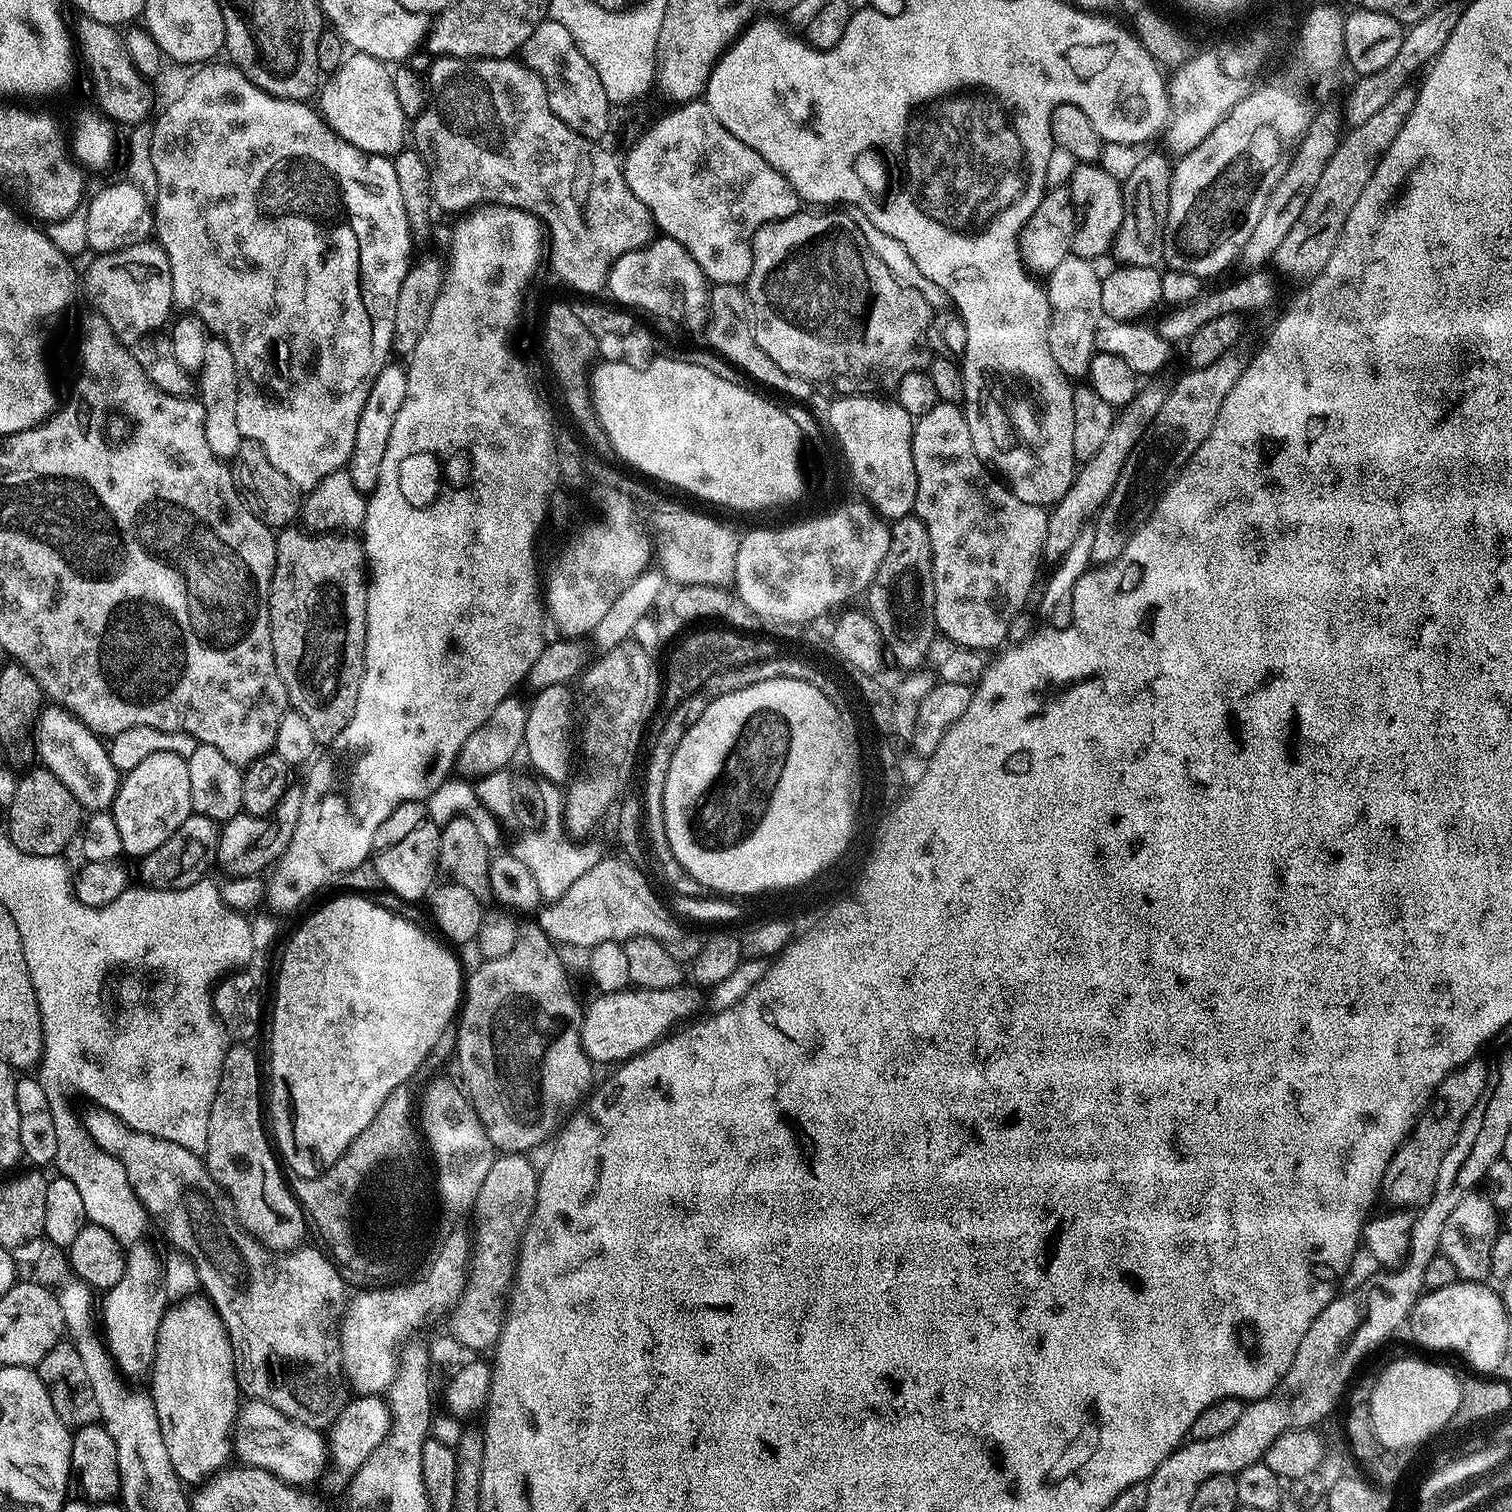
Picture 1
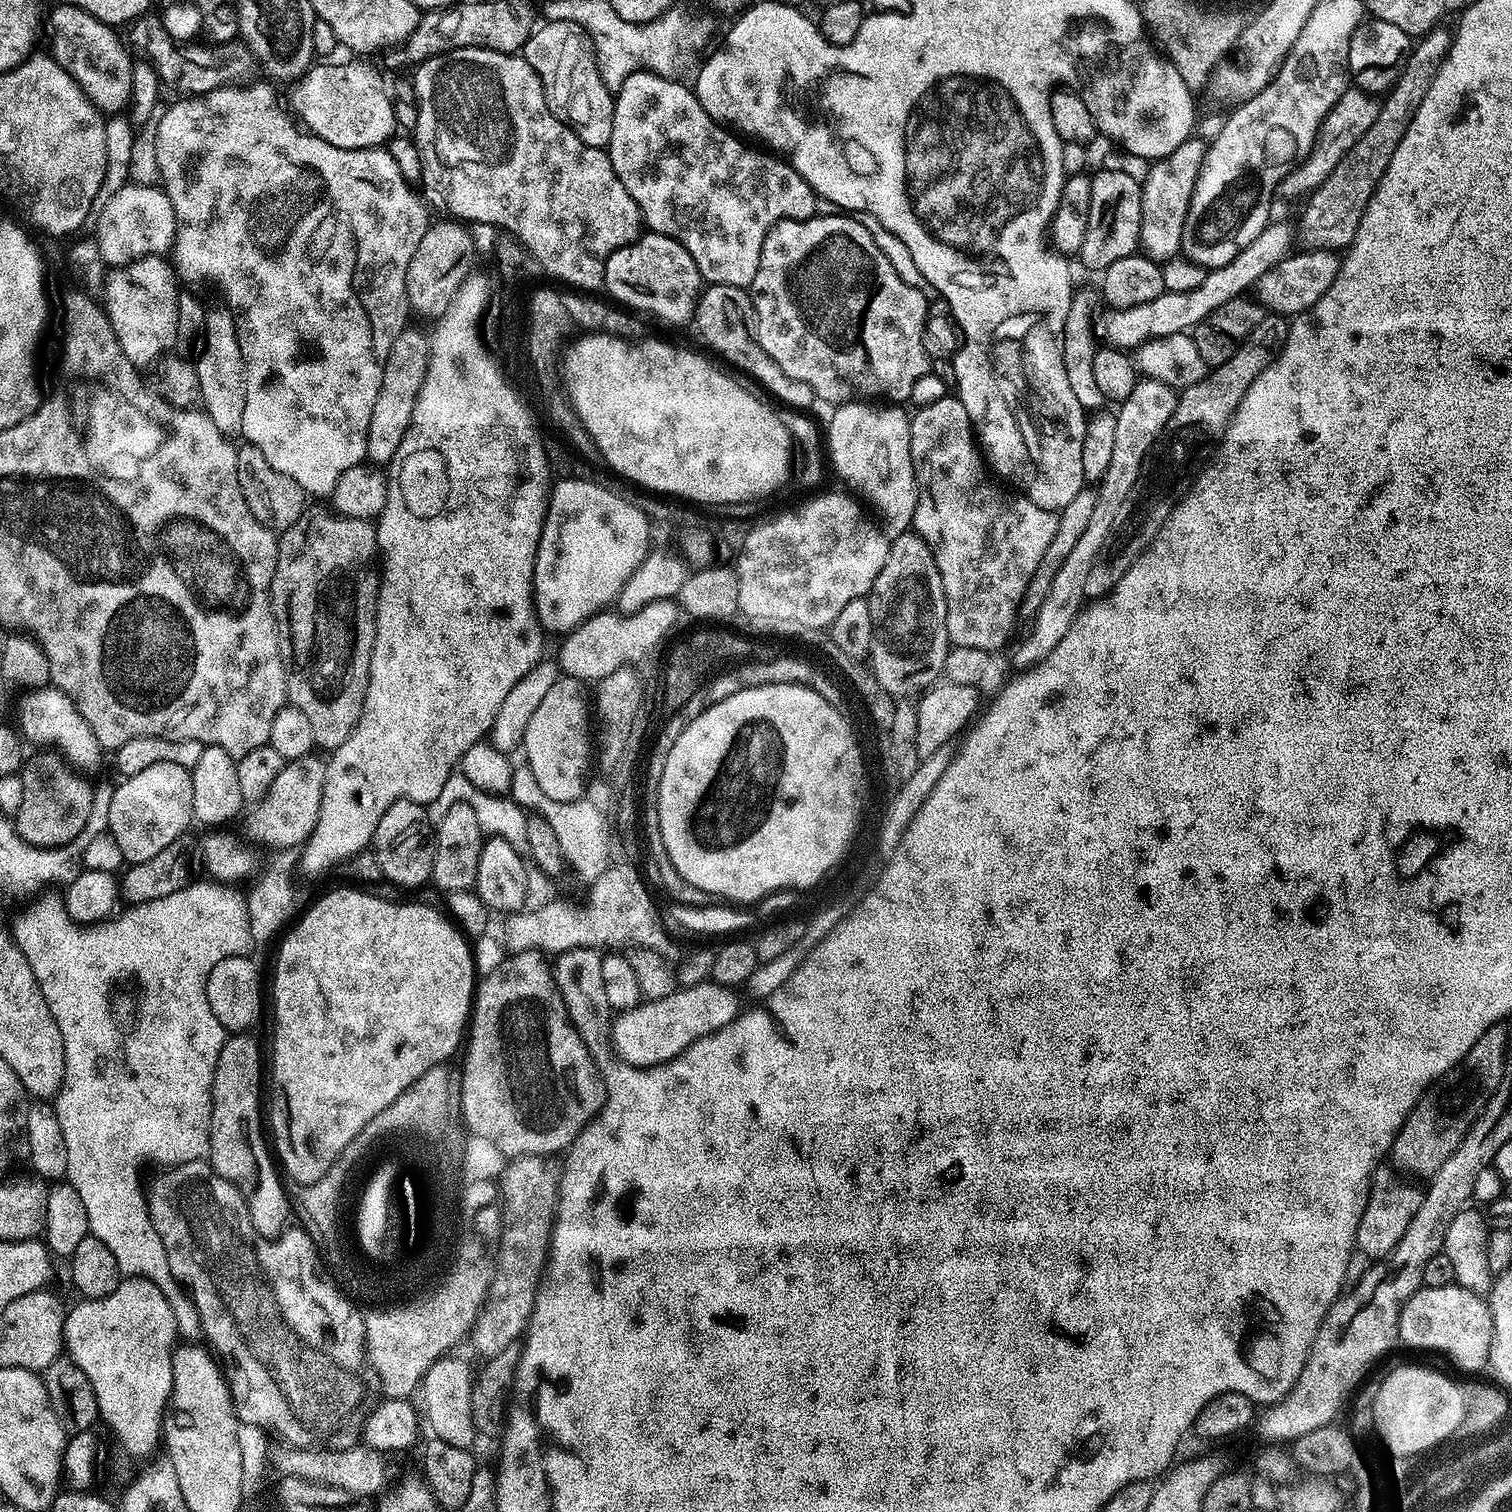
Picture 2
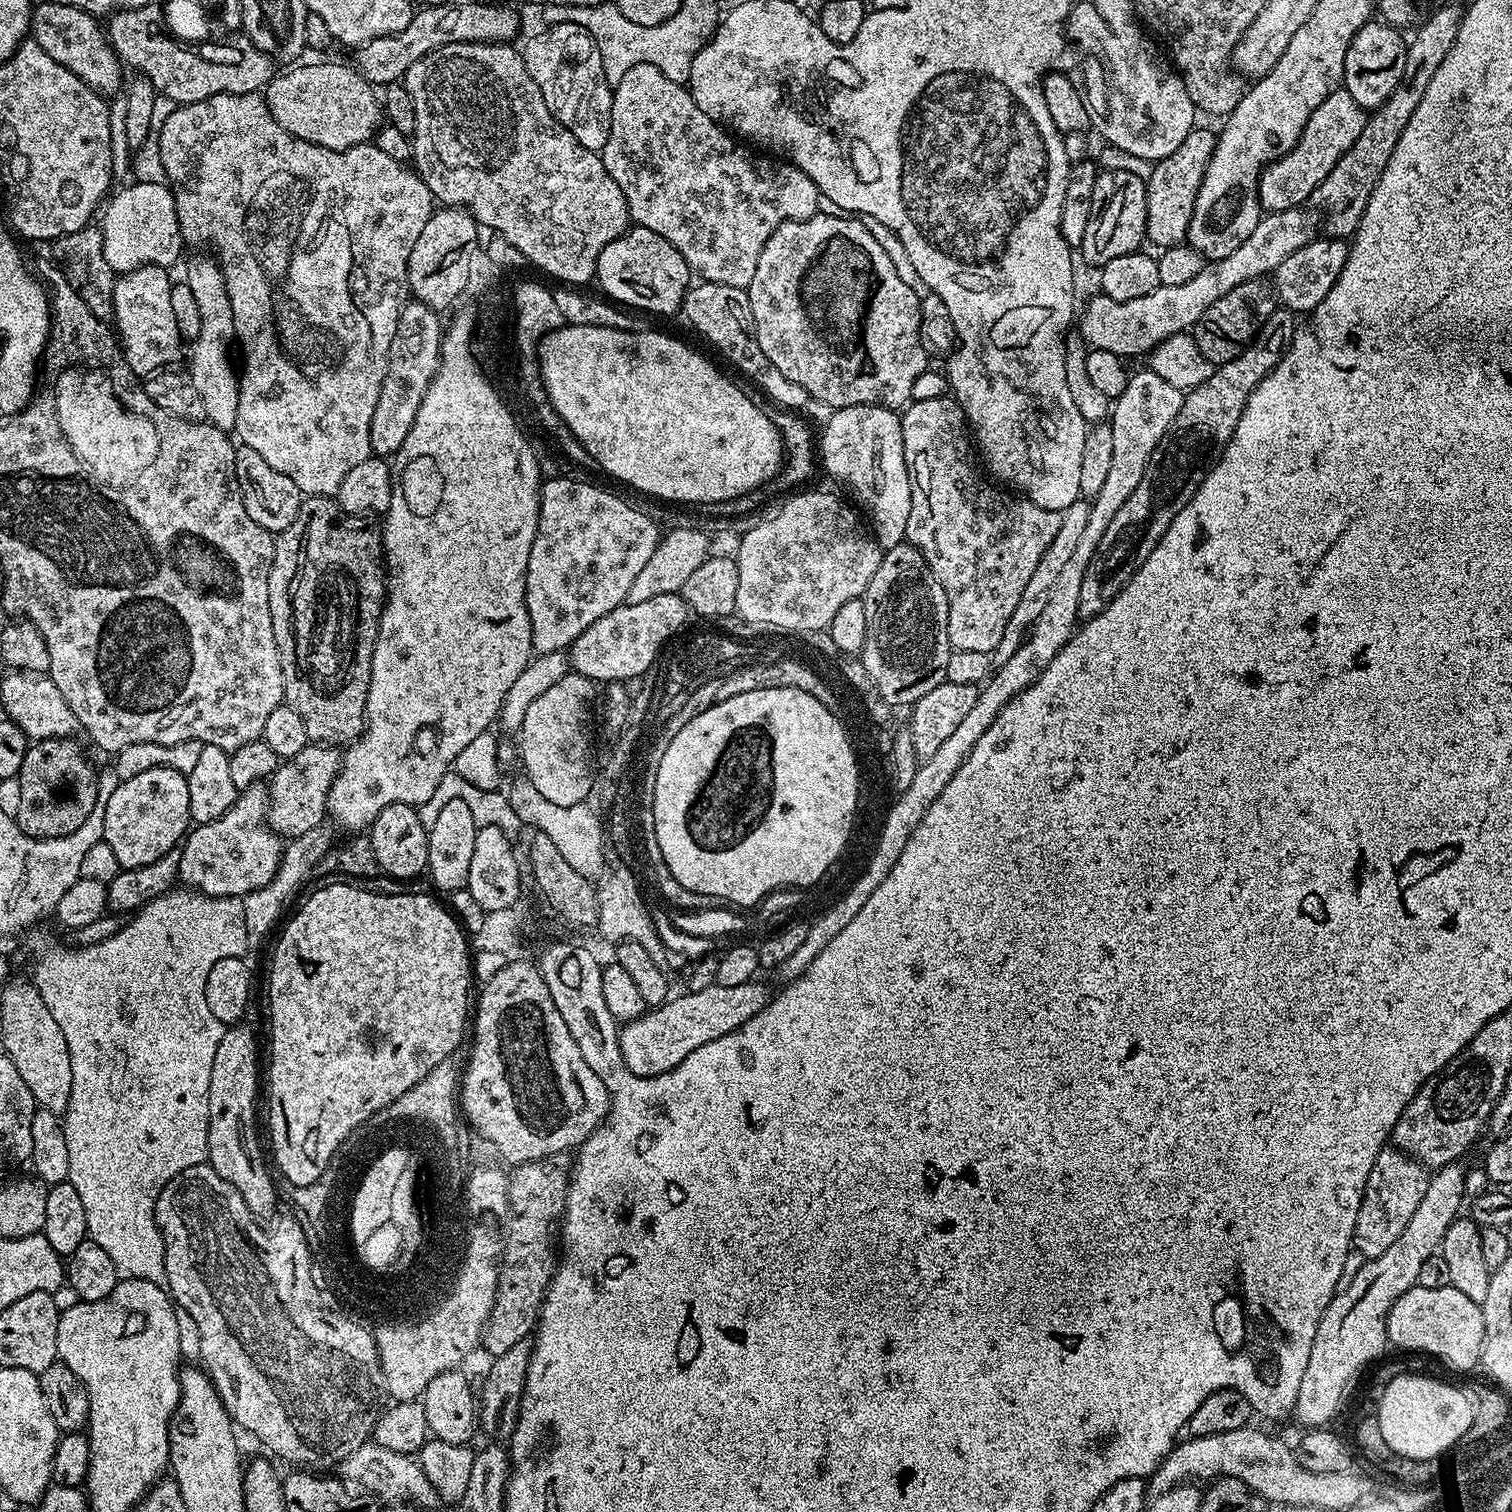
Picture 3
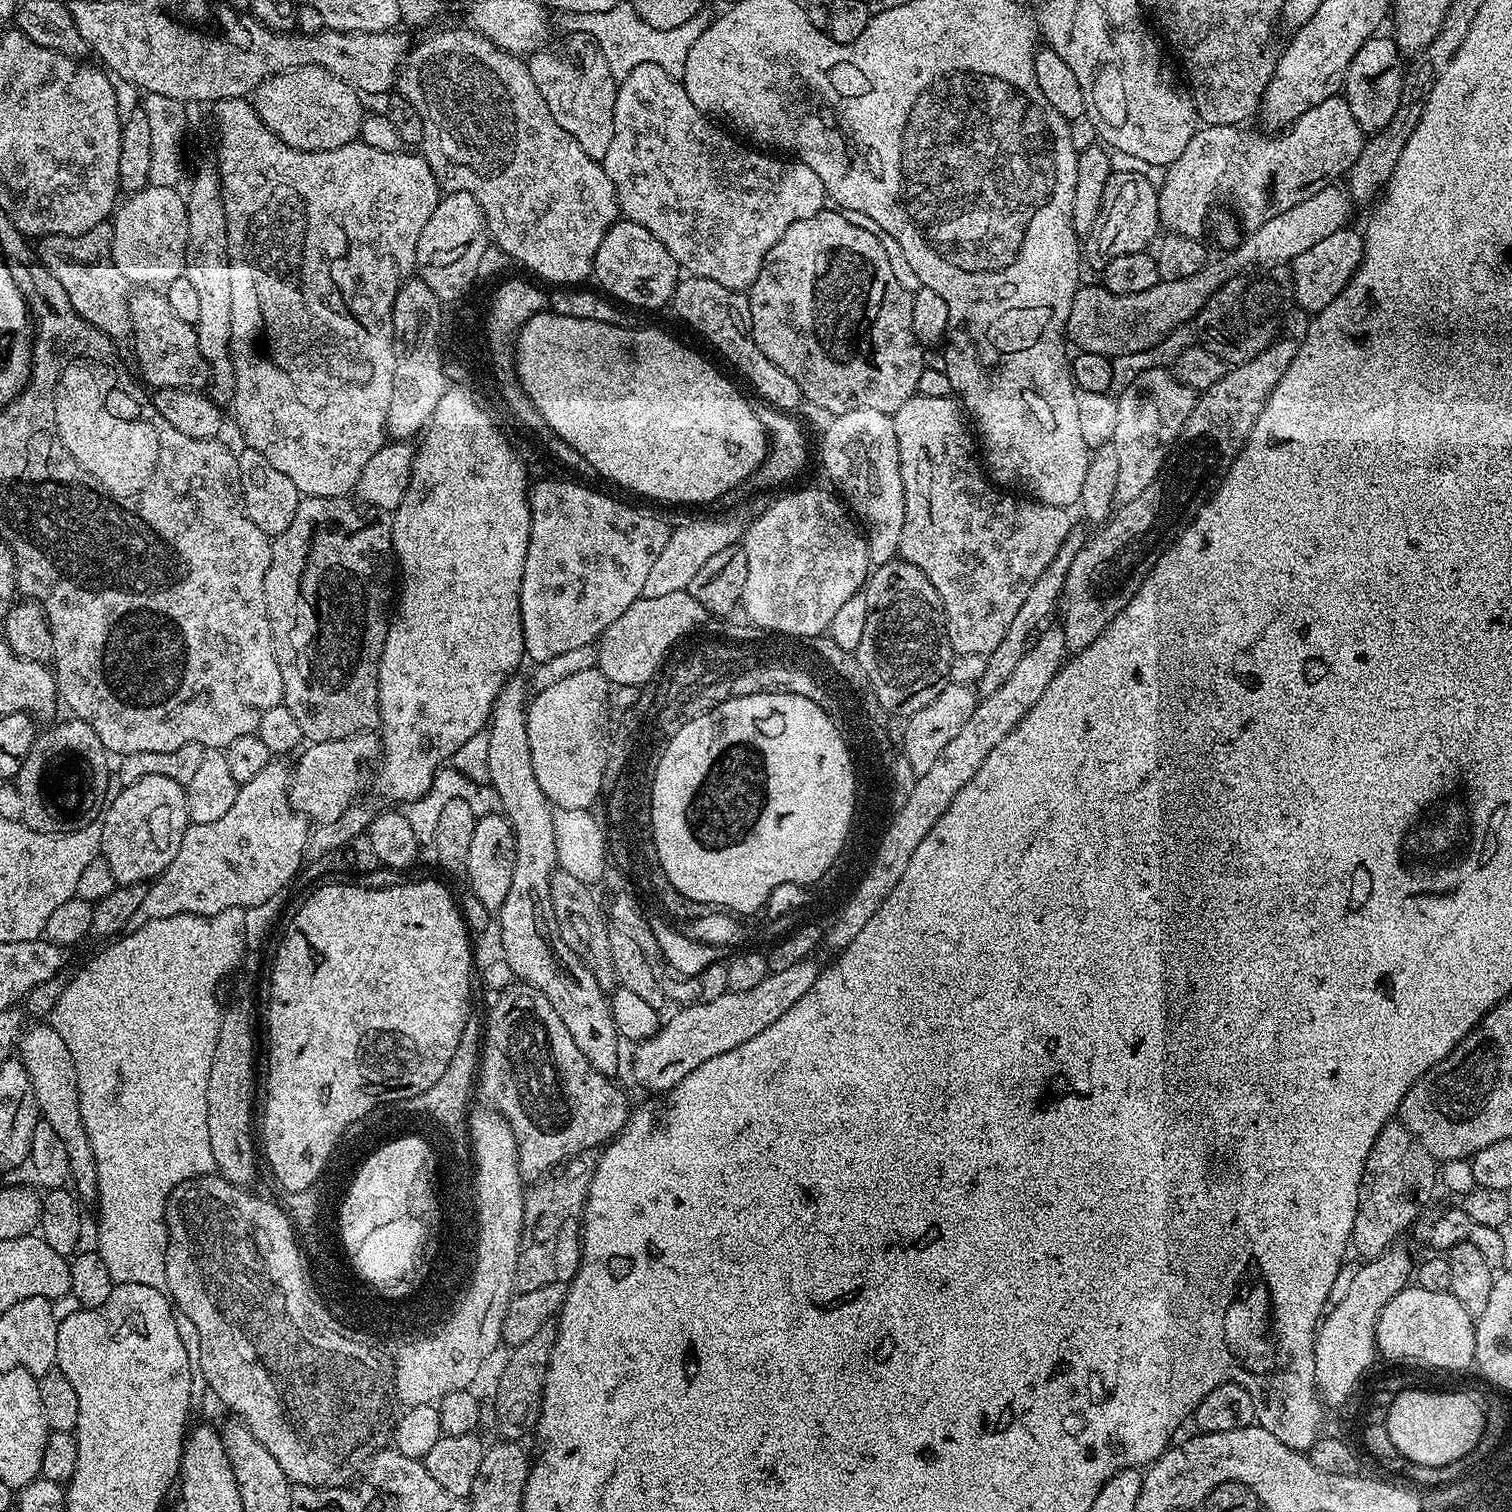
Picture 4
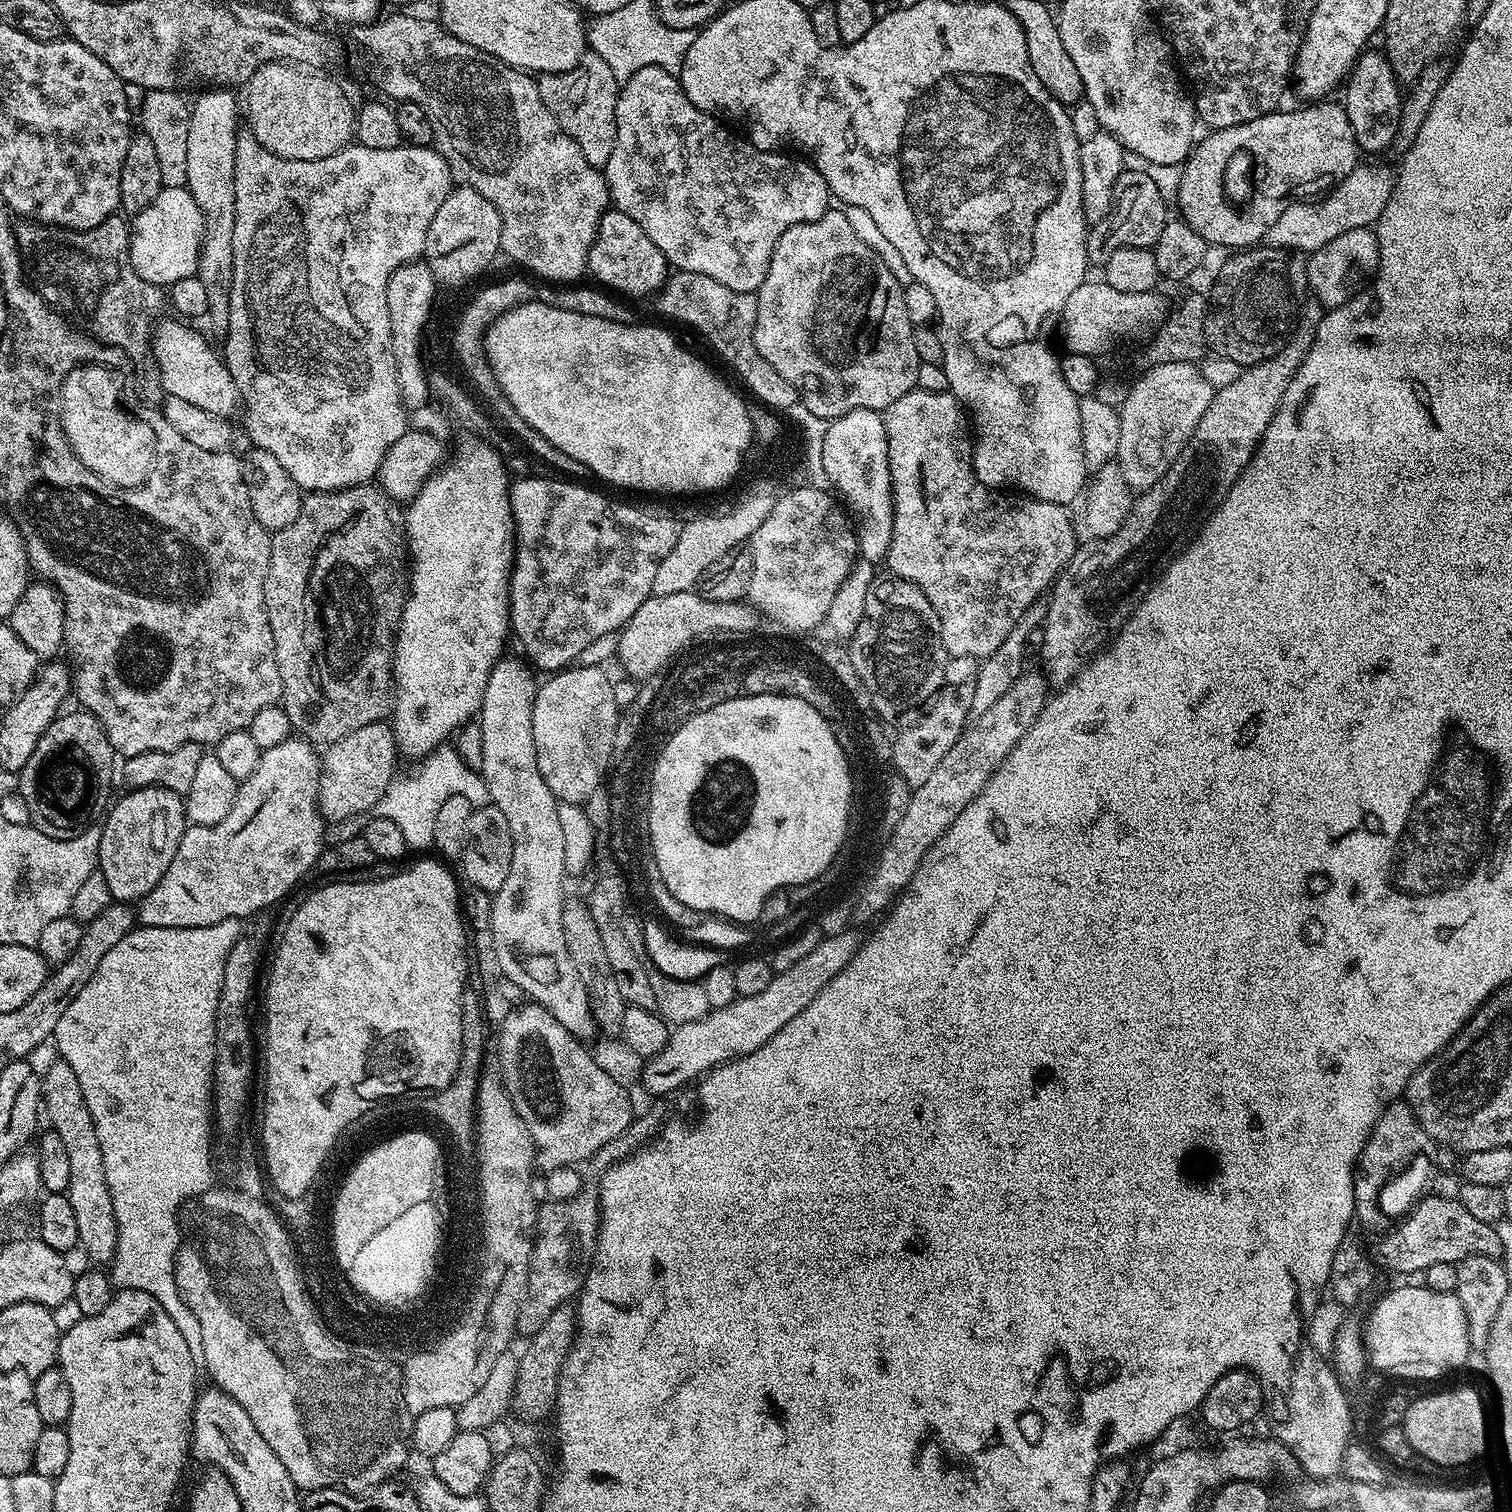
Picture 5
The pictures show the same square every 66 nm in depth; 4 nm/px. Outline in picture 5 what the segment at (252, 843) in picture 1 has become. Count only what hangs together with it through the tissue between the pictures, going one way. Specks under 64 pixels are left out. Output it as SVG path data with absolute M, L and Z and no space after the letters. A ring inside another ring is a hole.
M384 722L362 726L362 730L354 730L354 734L346 734L346 738L327 745L322 752L318 801L320 814L325 821L371 813L374 804L383 798L388 787L394 783L397 775L396 756L396 733Z

